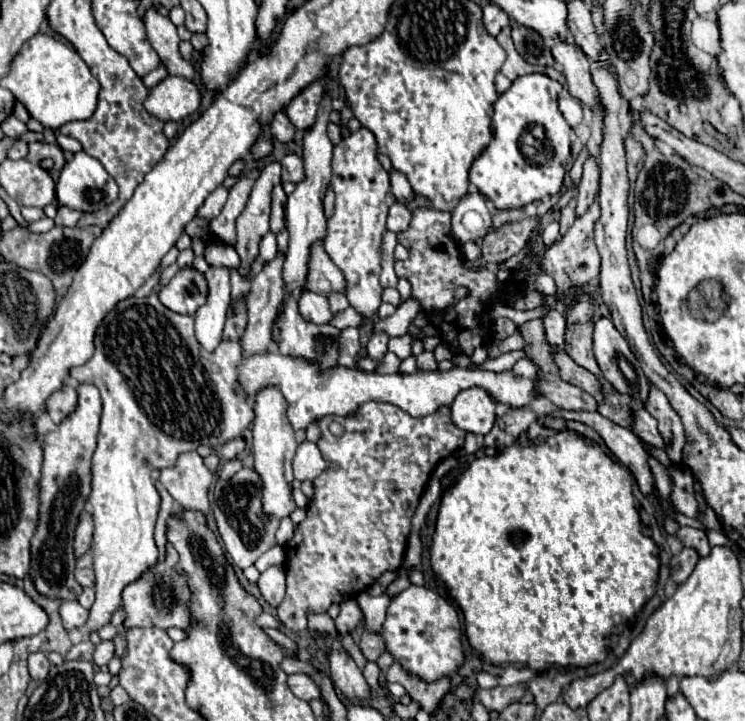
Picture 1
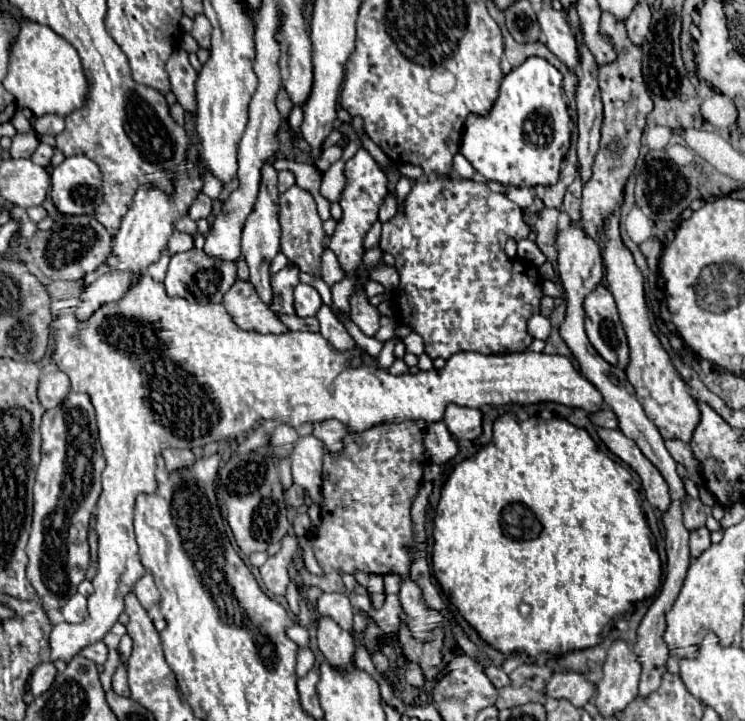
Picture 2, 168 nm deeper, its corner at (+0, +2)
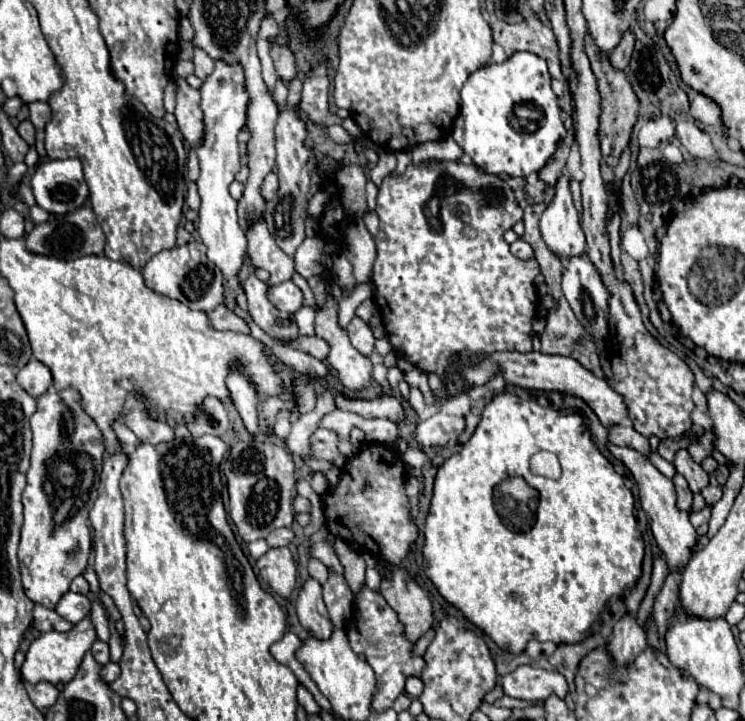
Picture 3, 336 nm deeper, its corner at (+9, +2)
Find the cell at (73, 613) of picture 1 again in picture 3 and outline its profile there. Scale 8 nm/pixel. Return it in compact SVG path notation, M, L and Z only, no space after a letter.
M68 591L56 605L56 613L60 613L60 617L72 623L80 621L88 613L88 609L90 609L90 599L72 591Z

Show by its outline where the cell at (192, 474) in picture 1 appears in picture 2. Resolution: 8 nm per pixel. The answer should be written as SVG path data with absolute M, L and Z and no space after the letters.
M163 445L161 455L165 459L167 471L179 469L181 465L191 465L195 461L195 455L189 449L177 449L177 447L167 447L167 445Z

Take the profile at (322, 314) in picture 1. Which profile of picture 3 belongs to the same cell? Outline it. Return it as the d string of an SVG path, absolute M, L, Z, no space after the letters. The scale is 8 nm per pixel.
M284 281L278 287L270 287L268 299L274 303L276 309L280 309L284 313L296 313L296 309L300 309L304 305L302 291L298 289L298 285L294 281Z

